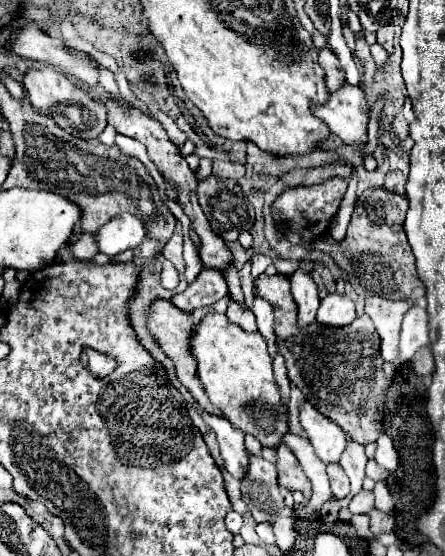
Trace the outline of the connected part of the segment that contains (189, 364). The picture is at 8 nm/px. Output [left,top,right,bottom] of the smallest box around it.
[149,300,223,416]

